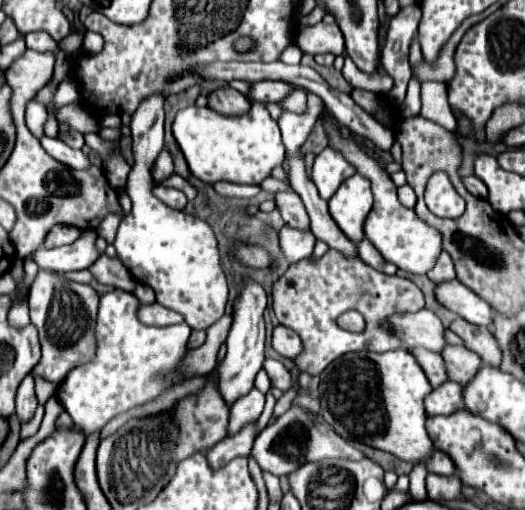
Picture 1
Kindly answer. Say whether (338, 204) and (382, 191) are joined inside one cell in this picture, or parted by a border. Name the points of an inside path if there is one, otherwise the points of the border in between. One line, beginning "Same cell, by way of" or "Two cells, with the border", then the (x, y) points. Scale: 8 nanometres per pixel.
Two cells, with the border (356, 172), (371, 182), (371, 191), (374, 197), (371, 212), (365, 221), (365, 238)

